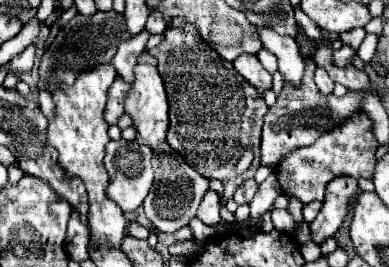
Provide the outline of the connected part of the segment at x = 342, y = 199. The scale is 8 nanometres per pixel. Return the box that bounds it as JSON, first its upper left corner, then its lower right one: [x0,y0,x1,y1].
[309,176,359,244]

